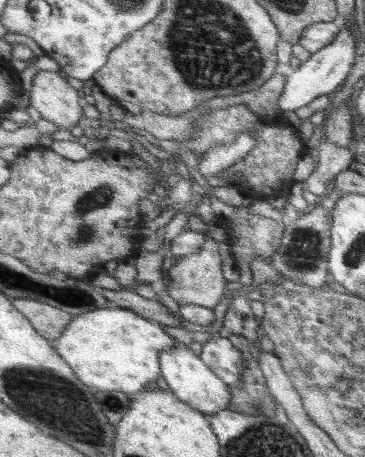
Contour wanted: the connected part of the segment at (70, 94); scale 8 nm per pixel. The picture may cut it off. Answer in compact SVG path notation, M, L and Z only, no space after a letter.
M39 71L32 79L32 90L30 91L29 99L30 107L34 107L37 112L39 111L43 119L55 123L60 129L73 129L71 125L75 125L83 117L77 91L58 72Z

